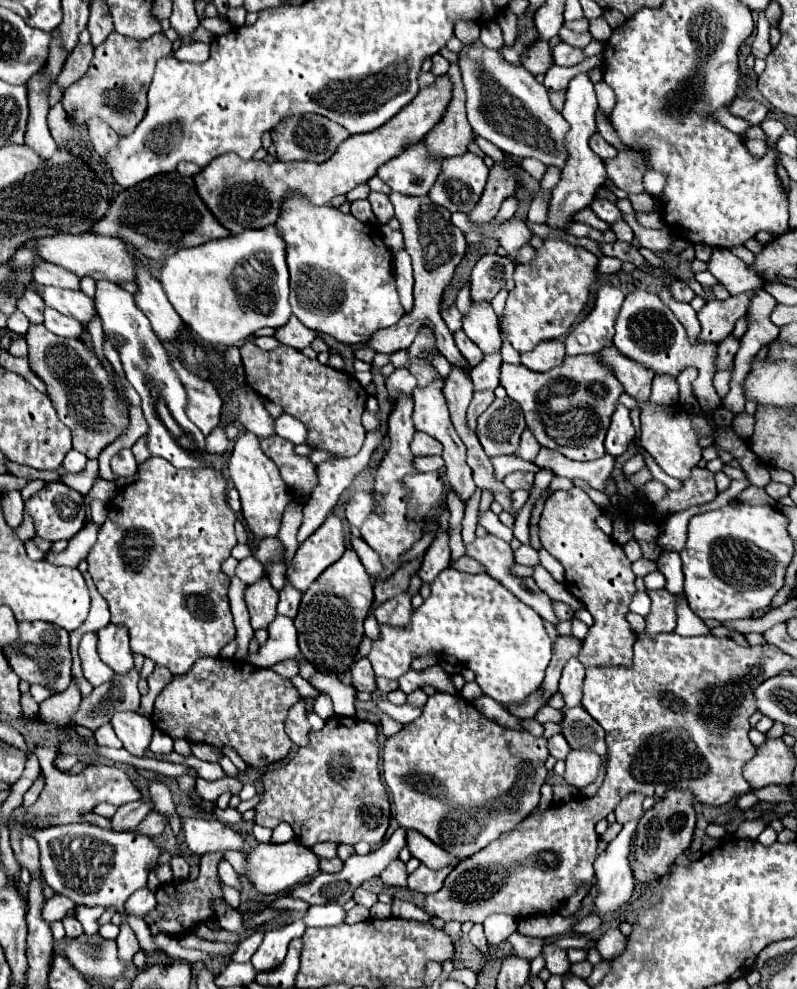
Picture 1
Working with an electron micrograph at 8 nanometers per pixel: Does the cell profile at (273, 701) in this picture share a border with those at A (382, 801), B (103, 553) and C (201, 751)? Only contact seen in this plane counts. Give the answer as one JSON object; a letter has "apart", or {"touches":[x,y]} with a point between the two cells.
{"A":{"touches":[281,762]},"B":{"touches":[194,664]},"C":{"touches":[207,744]}}

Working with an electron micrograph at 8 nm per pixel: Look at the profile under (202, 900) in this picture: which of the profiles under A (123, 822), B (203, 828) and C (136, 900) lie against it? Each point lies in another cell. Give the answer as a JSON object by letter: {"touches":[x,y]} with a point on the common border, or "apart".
{"A":"apart","B":{"touches":[209,852]},"C":{"touches":[154,907]}}

